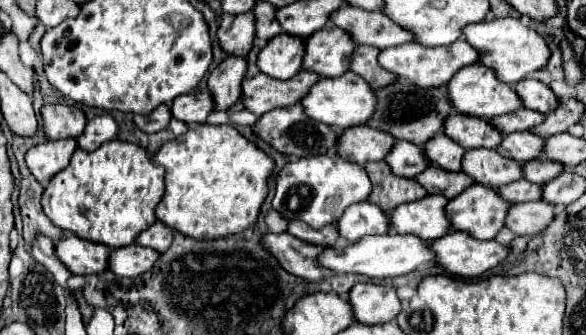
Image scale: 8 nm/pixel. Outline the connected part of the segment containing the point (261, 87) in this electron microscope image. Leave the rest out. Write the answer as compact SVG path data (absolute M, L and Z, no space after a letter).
M306 71L296 73L296 77L288 81L264 77L262 73L258 73L256 77L242 81L240 99L244 101L244 107L248 111L260 117L276 107L290 107L298 103L300 97L304 97L304 93L308 93L308 89L318 79L320 77L316 77L316 73L306 73Z

